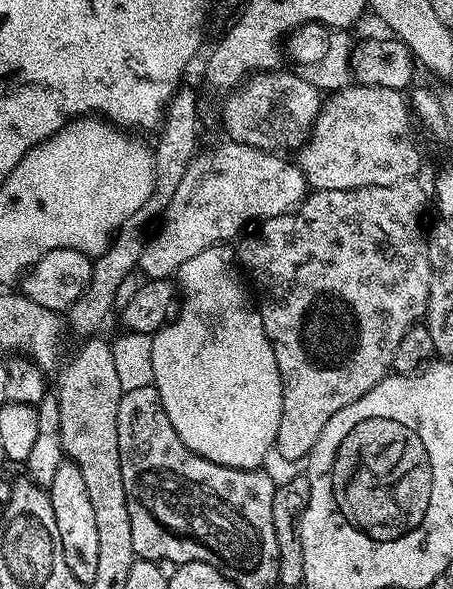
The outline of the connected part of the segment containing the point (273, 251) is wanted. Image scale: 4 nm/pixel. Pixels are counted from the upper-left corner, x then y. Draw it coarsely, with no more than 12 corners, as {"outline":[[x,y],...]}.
{"outline":[[417,178],[237,244],[304,458],[391,374],[432,269]]}

